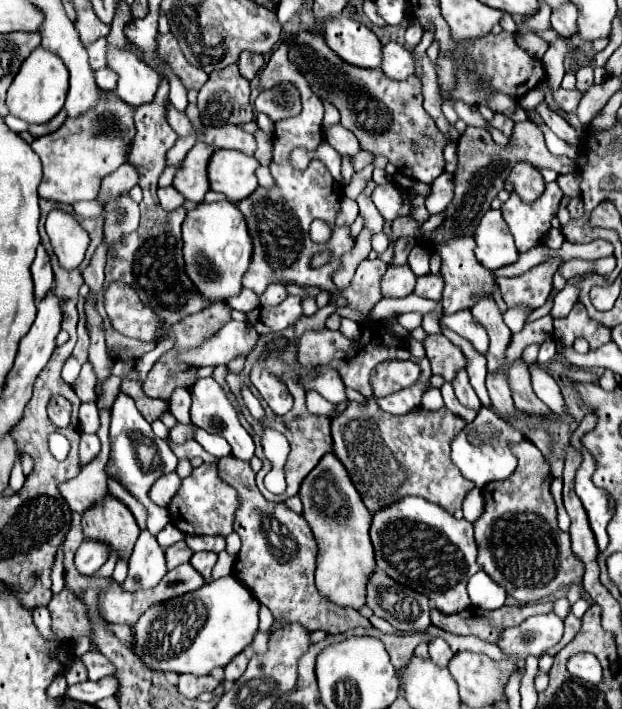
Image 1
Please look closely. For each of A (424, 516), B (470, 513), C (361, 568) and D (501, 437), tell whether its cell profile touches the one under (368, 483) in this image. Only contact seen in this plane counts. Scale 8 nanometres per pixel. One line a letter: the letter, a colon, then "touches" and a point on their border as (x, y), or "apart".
A: touches (417, 496)
B: touches (465, 497)
C: touches (352, 482)
D: touches (455, 464)

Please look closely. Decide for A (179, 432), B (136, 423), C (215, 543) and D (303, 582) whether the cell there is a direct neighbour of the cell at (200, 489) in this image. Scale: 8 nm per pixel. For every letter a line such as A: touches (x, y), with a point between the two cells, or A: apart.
A: apart
B: touches (168, 514)
C: touches (206, 535)
D: touches (233, 488)

